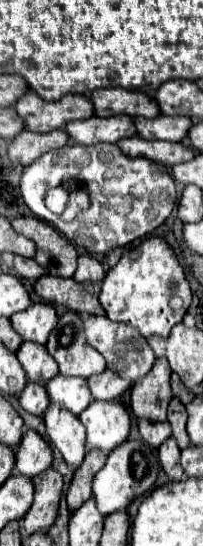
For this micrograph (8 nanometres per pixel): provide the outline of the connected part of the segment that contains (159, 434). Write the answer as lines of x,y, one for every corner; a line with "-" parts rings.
142,419
142,421
138,423
138,427
140,427
142,439
144,439
148,445
152,445
152,447
158,447
162,441
166,441
166,439
172,435
168,421
164,421
164,423
152,423
152,421

